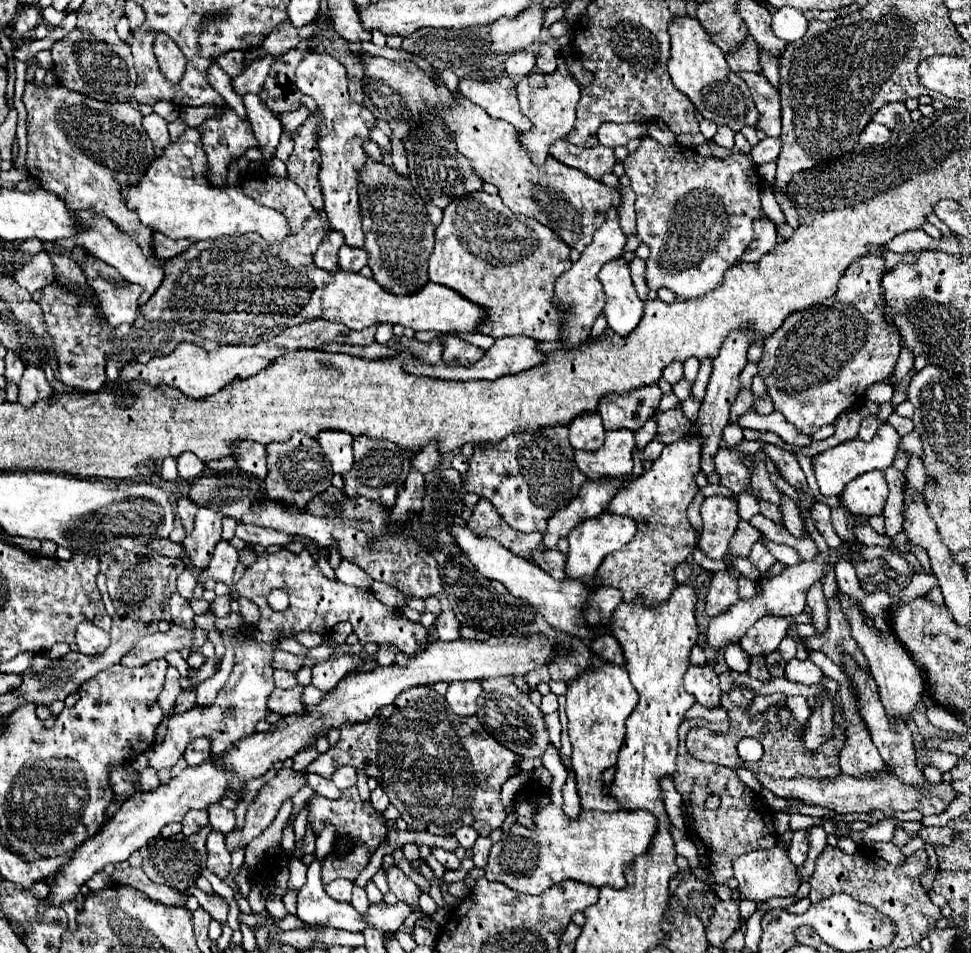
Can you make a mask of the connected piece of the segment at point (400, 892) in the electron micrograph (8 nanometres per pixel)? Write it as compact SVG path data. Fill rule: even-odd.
M390 867L386 869L386 877L388 877L388 887L390 891L406 903L412 903L416 907L416 911L420 911L418 907L418 897L420 897L420 889L398 869L398 867Z

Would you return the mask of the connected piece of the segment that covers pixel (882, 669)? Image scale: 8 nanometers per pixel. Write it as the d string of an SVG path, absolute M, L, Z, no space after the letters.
M838 591L838 599L840 599L840 605L850 621L850 627L852 627L852 637L856 639L856 643L860 645L860 649L864 651L866 659L868 659L868 667L870 667L870 673L880 689L880 697L882 697L882 703L884 707L888 709L890 715L894 717L902 717L904 721L912 719L912 709L914 705L920 703L920 695L924 691L924 681L920 677L920 669L914 667L914 663L910 661L906 649L902 649L898 643L896 643L896 637L894 635L876 635L870 627L866 627L866 623L862 621L862 615L860 611L854 607L854 603L842 595Z

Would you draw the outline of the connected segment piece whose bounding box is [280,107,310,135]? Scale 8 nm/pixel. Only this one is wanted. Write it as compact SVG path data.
M300 107L300 109L296 109L292 113L284 113L280 117L282 117L282 125L288 129L288 133L294 135L294 131L308 119L308 115L310 115L308 107Z

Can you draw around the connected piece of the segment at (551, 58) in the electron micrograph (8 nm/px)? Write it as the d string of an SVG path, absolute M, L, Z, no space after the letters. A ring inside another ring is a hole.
M542 43L538 47L536 65L538 65L540 73L552 73L552 71L556 71L556 53L546 43Z

